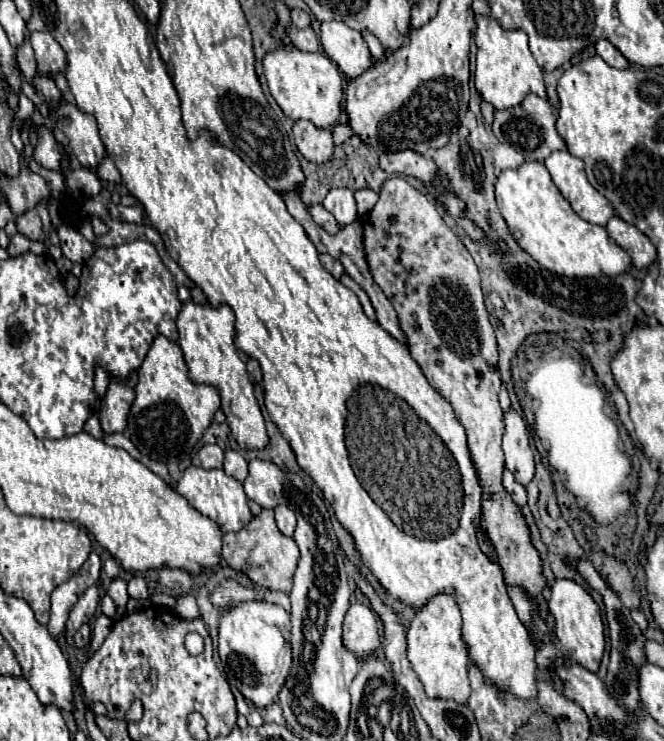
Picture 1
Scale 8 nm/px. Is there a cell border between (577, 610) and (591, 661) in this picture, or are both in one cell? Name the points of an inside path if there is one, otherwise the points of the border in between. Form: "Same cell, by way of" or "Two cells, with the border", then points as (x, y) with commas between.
Same cell, by way of (581, 639)

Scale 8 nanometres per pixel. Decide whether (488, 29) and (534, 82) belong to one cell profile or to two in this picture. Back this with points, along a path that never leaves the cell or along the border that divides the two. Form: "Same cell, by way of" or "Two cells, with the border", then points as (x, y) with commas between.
Same cell, by way of (514, 56)

